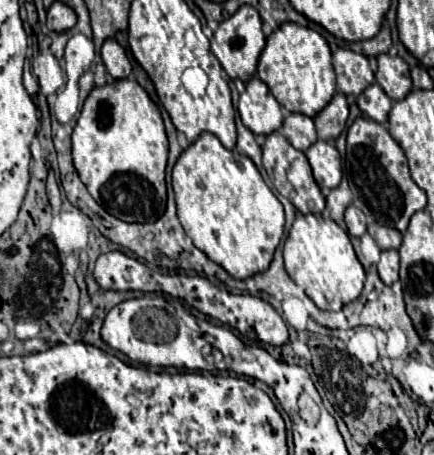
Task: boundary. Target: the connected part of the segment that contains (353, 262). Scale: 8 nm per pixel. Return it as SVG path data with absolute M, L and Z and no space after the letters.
M297 213L297 219L283 247L283 257L289 277L309 295L309 299L319 309L339 311L343 305L355 301L363 291L363 265L353 251L349 235L333 219L319 219L317 215Z

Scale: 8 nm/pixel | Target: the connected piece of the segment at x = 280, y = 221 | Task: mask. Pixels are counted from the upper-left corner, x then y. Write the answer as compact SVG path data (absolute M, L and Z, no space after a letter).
M201 133L173 167L173 191L185 233L211 261L235 279L269 269L285 231L285 213L249 157L225 149L215 135Z

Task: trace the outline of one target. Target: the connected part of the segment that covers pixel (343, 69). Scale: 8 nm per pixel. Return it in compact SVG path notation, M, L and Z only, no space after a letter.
M349 49L333 53L333 67L337 73L337 91L343 95L359 95L375 81L367 57Z

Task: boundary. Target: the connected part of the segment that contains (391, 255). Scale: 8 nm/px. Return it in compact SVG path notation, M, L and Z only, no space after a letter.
M395 249L381 251L381 261L379 261L379 277L385 285L393 285L399 279L399 253Z

